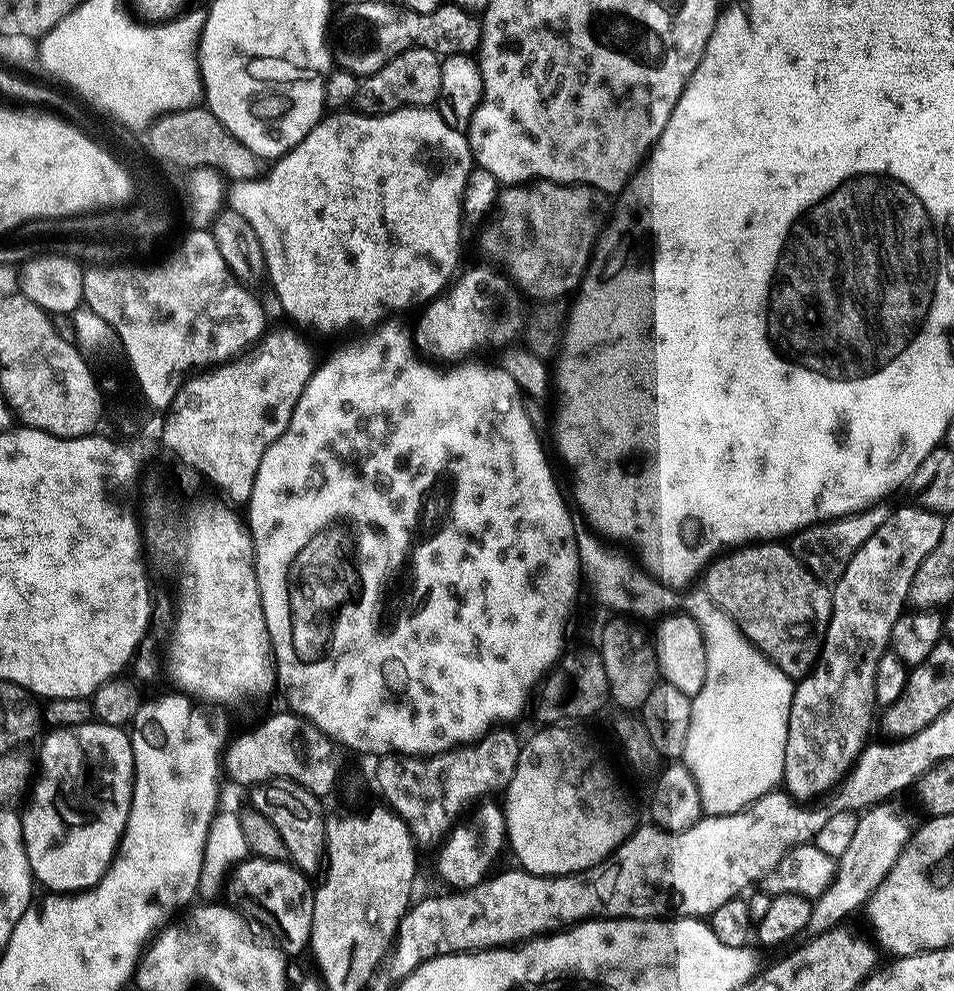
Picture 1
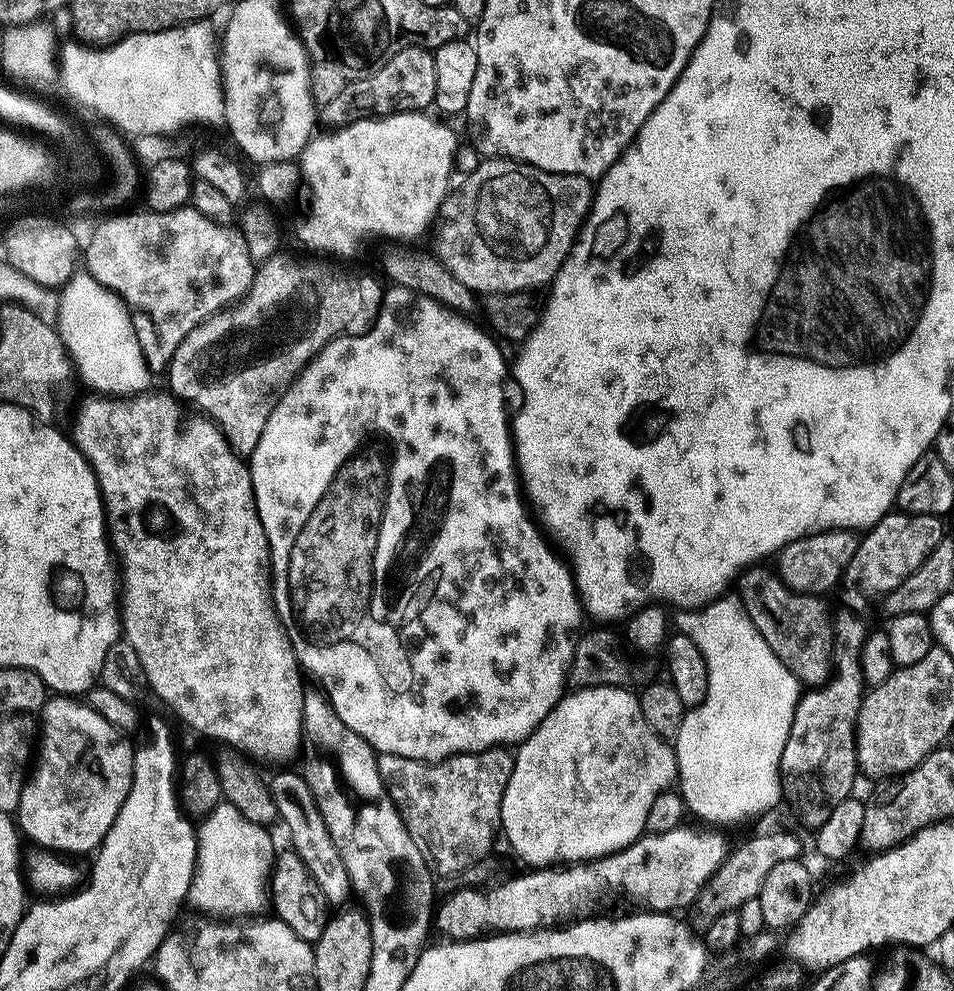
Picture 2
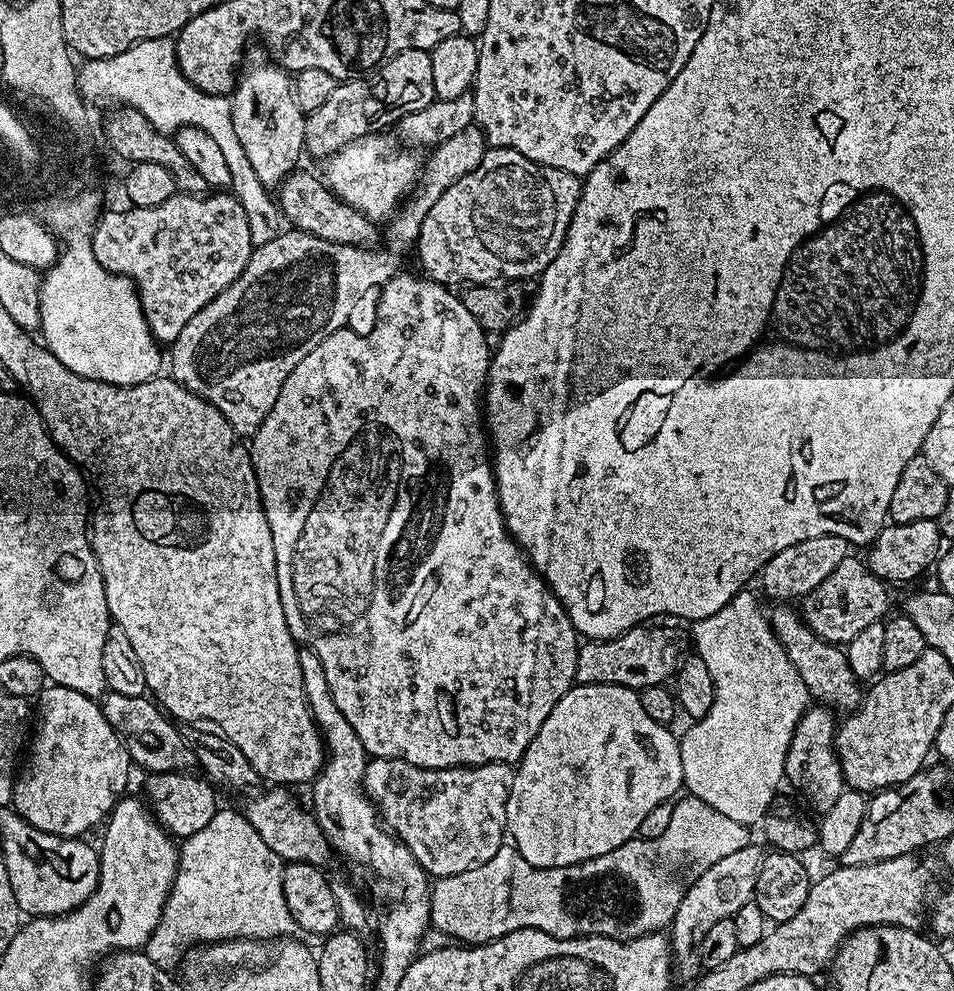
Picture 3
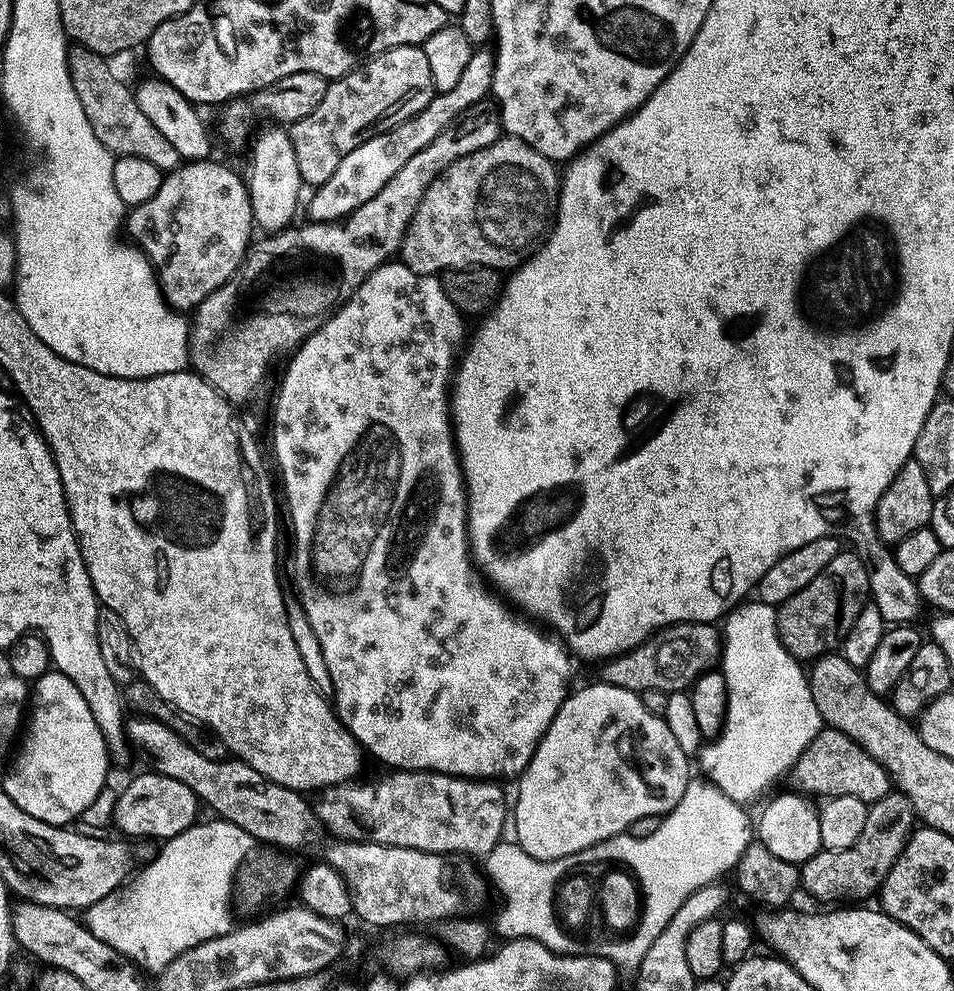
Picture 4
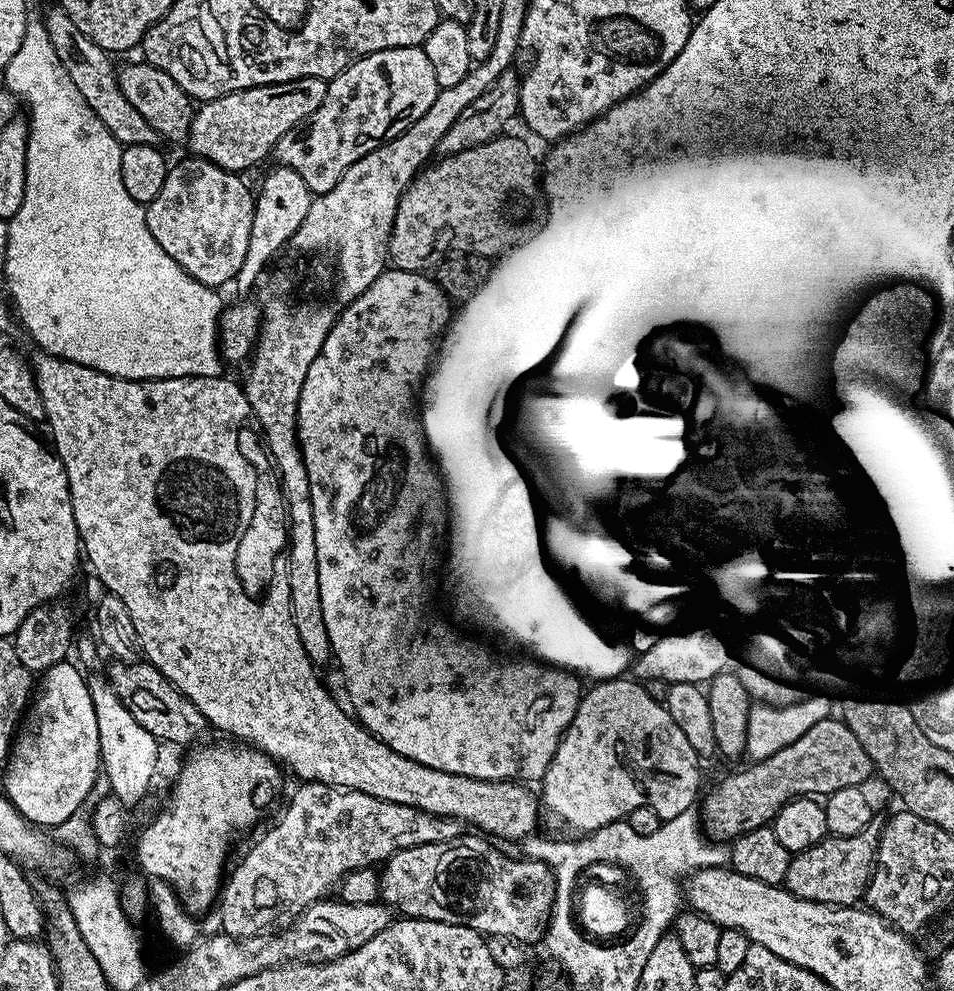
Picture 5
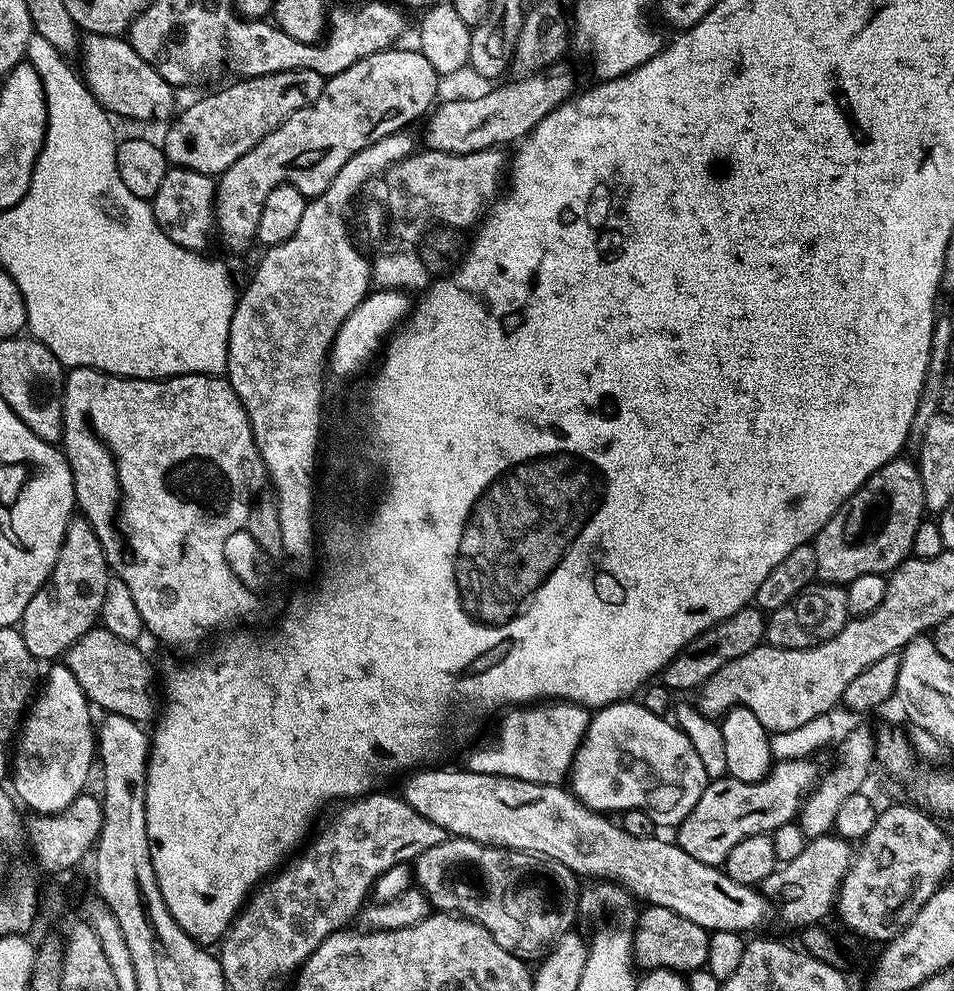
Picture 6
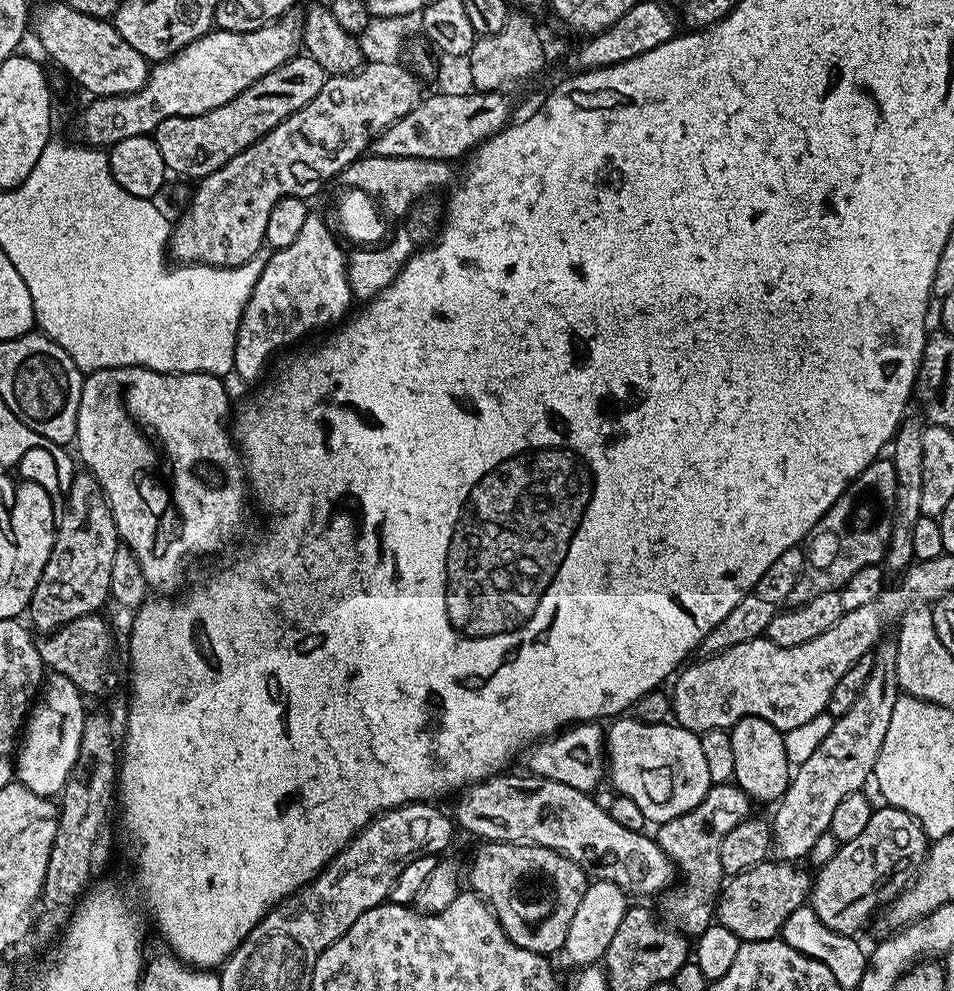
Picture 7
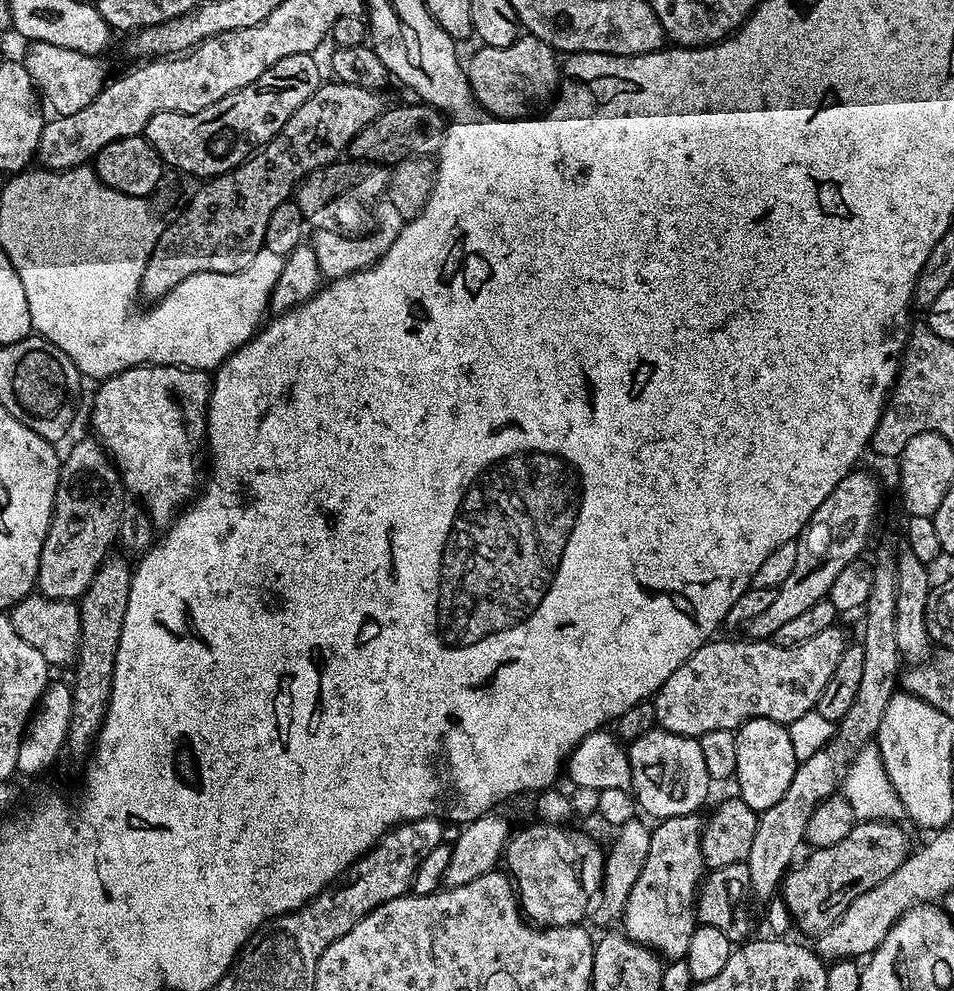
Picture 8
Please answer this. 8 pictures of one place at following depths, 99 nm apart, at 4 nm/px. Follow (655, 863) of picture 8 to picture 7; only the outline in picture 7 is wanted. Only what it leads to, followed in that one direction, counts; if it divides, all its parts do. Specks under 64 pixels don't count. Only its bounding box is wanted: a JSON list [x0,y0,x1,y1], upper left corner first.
[655,783,753,936]

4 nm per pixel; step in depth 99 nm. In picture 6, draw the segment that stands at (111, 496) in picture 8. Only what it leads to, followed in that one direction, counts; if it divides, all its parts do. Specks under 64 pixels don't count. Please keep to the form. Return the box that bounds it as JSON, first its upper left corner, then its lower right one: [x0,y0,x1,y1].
[20,518,109,661]

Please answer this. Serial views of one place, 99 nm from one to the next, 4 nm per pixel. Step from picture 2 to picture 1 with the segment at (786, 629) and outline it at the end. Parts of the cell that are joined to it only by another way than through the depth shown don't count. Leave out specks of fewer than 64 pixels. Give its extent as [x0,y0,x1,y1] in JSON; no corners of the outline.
[703,542,832,682]

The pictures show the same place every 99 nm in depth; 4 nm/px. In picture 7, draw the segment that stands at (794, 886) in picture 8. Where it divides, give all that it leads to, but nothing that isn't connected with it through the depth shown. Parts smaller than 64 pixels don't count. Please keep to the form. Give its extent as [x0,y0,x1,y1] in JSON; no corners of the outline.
[810,807,930,936]

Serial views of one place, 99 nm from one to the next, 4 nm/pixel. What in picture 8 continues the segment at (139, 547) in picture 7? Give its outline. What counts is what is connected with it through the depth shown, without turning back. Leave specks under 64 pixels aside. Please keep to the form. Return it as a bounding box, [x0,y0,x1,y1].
[91,364,212,526]

